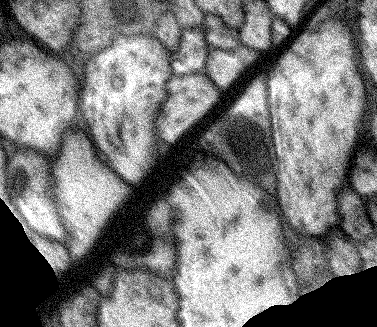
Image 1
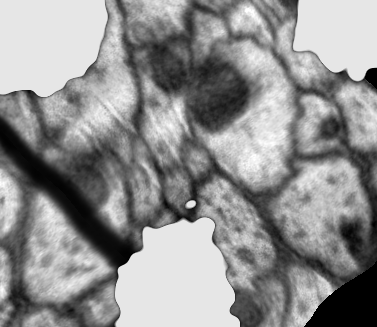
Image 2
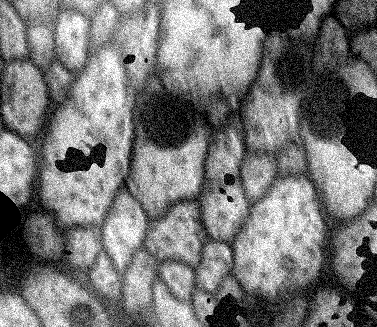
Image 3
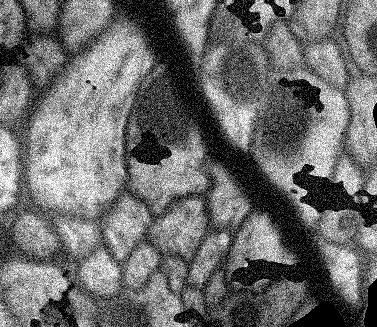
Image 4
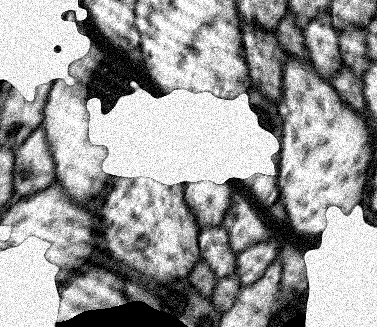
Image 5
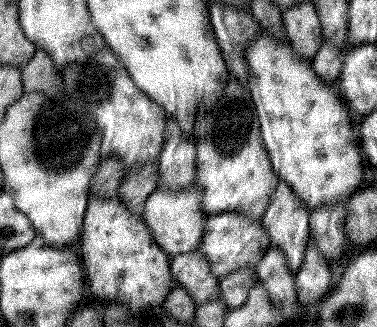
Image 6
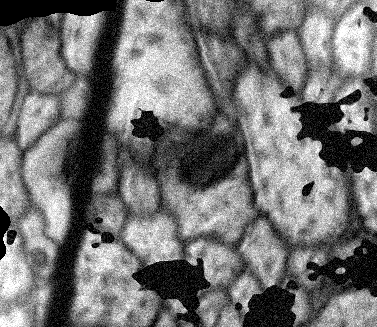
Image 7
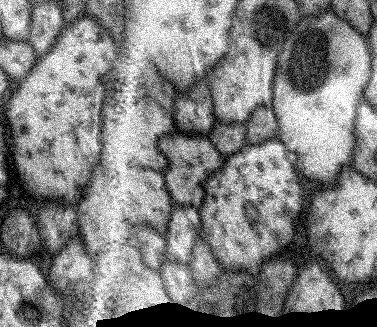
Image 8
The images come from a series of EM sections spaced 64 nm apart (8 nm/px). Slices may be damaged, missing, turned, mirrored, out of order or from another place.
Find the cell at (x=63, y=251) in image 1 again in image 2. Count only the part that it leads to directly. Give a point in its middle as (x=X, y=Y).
(x=308, y=62)

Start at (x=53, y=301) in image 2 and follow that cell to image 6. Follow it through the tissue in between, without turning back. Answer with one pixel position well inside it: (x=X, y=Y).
(x=308, y=137)

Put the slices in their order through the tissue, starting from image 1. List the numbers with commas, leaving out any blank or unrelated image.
1, 8, 4, 7, 6, 2, 3, 5

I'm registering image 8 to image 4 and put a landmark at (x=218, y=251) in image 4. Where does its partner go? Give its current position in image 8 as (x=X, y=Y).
(x=192, y=226)

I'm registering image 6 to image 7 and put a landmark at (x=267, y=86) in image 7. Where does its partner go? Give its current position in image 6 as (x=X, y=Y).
(x=278, y=49)

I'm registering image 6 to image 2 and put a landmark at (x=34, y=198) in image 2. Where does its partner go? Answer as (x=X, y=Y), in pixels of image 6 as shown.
(x=334, y=100)

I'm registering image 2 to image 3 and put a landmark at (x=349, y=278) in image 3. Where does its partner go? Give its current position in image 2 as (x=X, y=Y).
(x=306, y=248)

